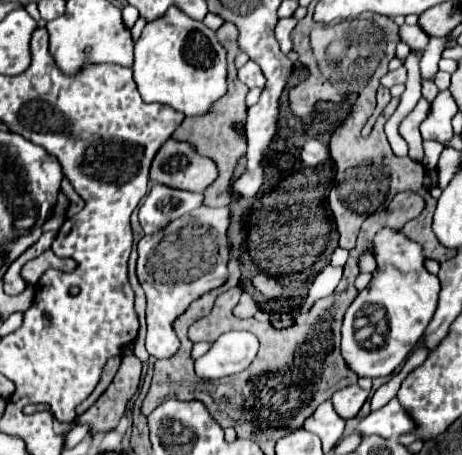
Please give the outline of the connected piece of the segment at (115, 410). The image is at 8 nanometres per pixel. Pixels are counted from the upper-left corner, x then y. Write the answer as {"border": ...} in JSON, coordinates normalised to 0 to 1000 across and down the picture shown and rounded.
{"border":[[[292,780],[266,785],[266,798],[240,837],[240,846],[227,855],[227,864],[154,934],[132,934],[141,947],[167,938],[167,934],[197,934],[197,956],[232,952],[253,938],[258,921],[271,908],[275,877],[292,864],[305,829],[305,793]]]}

